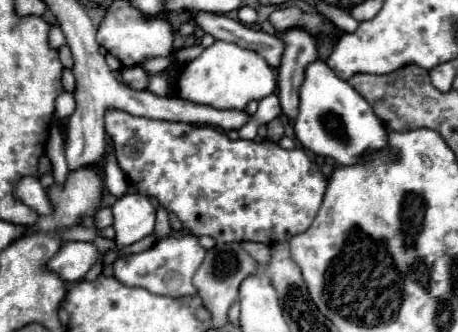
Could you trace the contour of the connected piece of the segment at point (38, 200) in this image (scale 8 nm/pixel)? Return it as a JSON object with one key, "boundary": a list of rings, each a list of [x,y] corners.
{"boundary":[[[33,177],[21,179],[21,183],[17,185],[17,199],[21,199],[25,205],[33,207],[39,215],[51,215],[53,213],[53,205],[51,205],[49,197],[45,195],[43,187]]]}

